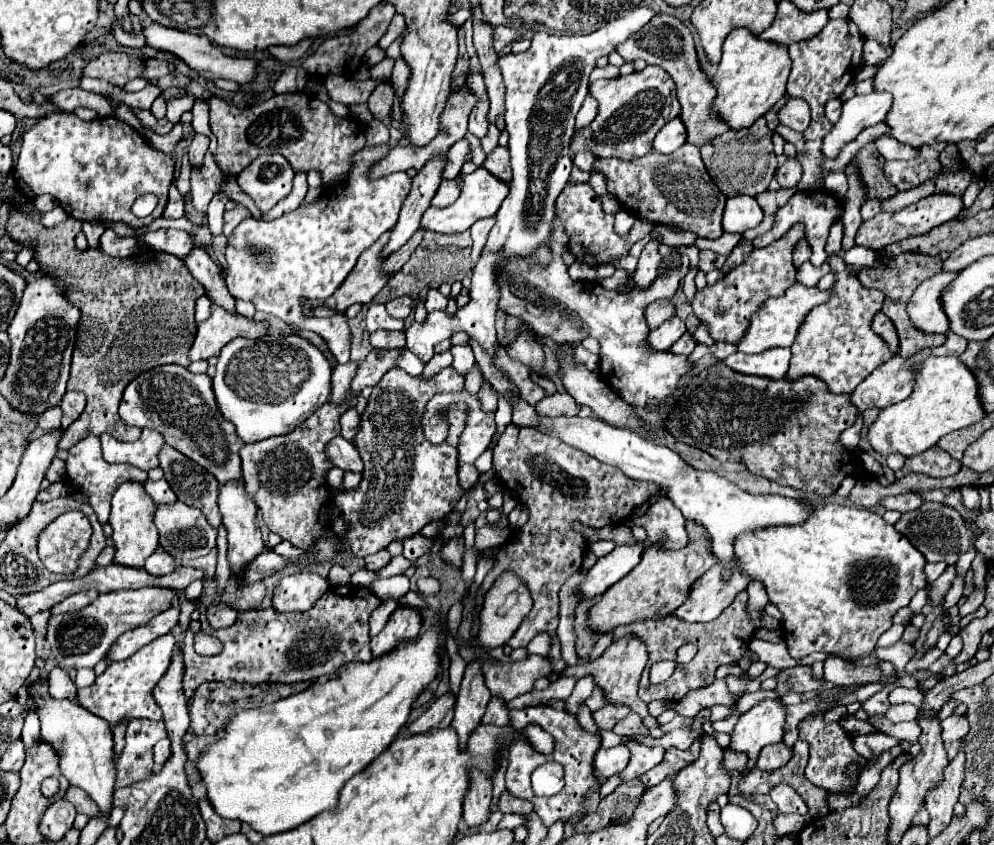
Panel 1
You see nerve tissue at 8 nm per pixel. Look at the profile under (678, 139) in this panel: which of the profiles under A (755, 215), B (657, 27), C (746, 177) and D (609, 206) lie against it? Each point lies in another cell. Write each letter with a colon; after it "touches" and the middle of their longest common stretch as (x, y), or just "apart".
A: apart
B: touches (684, 127)
C: apart
D: apart

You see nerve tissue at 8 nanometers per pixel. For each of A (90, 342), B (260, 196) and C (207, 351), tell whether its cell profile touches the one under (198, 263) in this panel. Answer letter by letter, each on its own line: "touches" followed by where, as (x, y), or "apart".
A: touches (194, 278)
B: apart
C: touches (222, 306)

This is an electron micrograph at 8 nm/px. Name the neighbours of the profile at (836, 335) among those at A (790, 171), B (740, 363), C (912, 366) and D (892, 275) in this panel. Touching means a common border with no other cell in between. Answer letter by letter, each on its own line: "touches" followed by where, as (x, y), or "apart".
A: apart
B: touches (789, 361)
C: touches (871, 373)
D: touches (877, 313)

